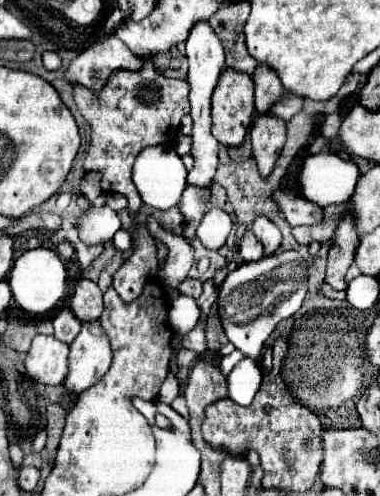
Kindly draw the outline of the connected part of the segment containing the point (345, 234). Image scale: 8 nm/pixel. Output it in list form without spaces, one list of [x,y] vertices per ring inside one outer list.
[[[348,213],[338,223],[336,239],[334,239],[334,245],[330,247],[330,253],[328,253],[326,283],[332,289],[336,289],[336,291],[344,291],[346,289],[344,275],[346,275],[348,267],[354,261],[356,247],[358,247],[358,235],[356,235],[356,229],[354,229],[354,217]]]

